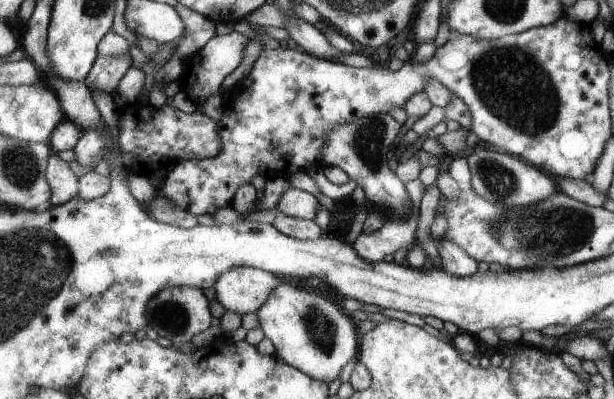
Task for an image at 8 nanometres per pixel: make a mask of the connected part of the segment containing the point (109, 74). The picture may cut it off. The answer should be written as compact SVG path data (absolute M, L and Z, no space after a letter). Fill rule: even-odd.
M129 52L115 57L99 56L84 83L91 91L112 94L132 63Z

